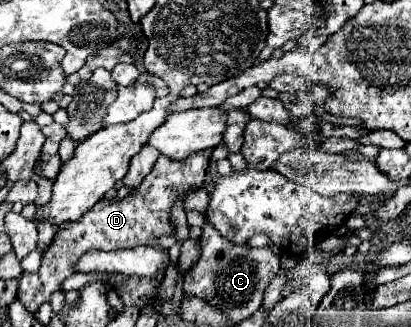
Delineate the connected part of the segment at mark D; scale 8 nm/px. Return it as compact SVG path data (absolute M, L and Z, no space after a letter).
M203 150L203 152L195 152L191 156L187 156L185 160L169 160L167 156L159 156L153 170L145 176L145 180L139 184L139 188L135 188L135 192L131 192L129 196L125 196L123 200L119 198L103 198L99 200L99 204L95 204L79 222L75 224L63 224L57 232L55 232L55 238L51 242L51 246L43 252L41 256L41 266L35 274L23 274L21 280L19 280L19 292L17 292L17 300L29 308L29 310L35 310L39 308L45 300L51 298L51 294L55 290L59 290L59 284L69 276L73 274L73 264L79 256L83 256L83 252L89 252L89 250L98 251L113 251L117 249L129 249L135 248L135 246L155 246L157 248L157 236L161 234L173 234L173 224L171 224L171 208L177 200L177 196L181 192L191 192L195 188L201 188L203 186L203 180L205 180L205 170L209 166L209 158L211 158L211 152L213 150Z

